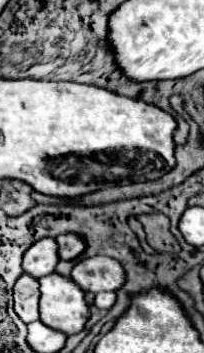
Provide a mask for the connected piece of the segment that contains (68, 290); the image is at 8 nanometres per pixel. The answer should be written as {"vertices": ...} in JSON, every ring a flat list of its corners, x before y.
{"vertices":[[58,273,40,279,40,321,66,337,84,329,90,317,82,289]]}

